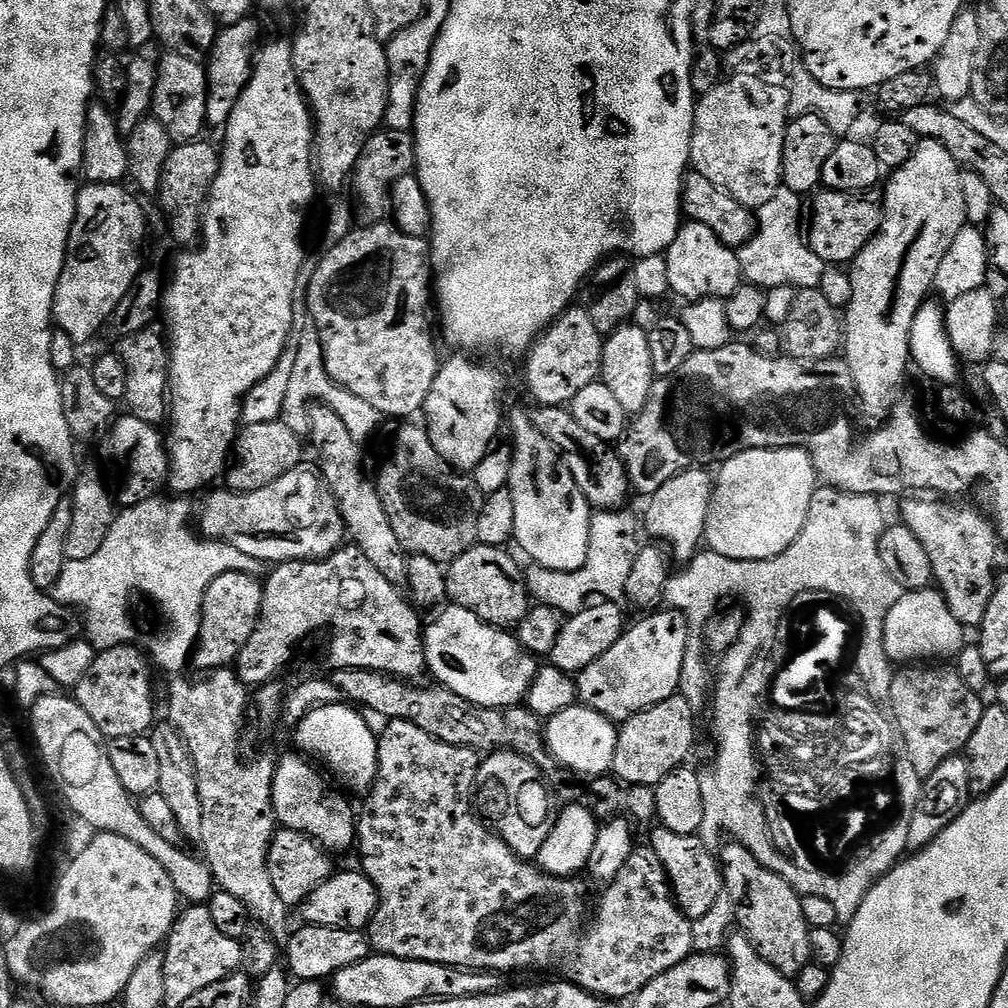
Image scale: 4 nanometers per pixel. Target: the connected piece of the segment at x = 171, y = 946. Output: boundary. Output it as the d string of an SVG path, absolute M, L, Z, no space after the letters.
M194 904L185 909L177 915L162 948L166 966L166 998L172 1006L186 1002L186 998L198 994L198 990L206 990L206 986L214 986L214 982L222 982L222 978L241 971L246 964L245 945L218 928L207 904Z

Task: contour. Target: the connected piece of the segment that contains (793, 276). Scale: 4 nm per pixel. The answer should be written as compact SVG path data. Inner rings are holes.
M782 186L778 190L778 194L774 194L774 198L770 198L770 202L766 202L766 206L762 206L758 210L756 232L752 240L740 248L738 252L740 270L747 283L755 284L756 287L765 290L778 286L790 286L797 290L819 288L826 271L826 265L822 258L818 258L818 254L814 254L814 250L808 244L805 221L800 221L800 200L802 200L801 193Z

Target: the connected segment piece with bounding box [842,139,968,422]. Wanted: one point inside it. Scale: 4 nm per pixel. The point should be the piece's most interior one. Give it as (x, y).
(924, 205)

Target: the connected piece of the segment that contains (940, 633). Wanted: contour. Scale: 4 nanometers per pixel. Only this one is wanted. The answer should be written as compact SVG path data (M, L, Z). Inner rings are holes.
M931 587L908 590L886 618L885 651L891 661L936 662L939 656L956 656L963 650L964 632L965 625L952 613L943 592Z

